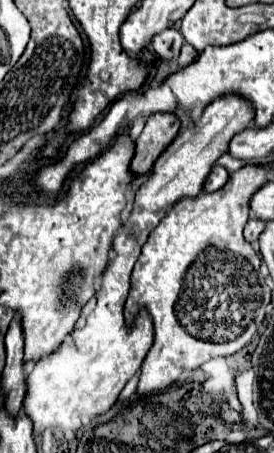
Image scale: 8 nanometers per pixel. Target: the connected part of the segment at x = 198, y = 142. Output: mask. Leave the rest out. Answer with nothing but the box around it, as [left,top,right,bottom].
[23,97,253,435]

